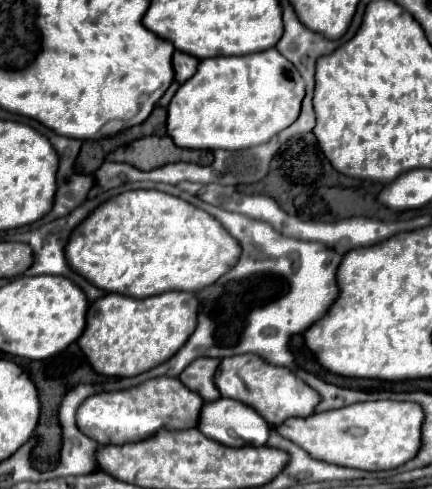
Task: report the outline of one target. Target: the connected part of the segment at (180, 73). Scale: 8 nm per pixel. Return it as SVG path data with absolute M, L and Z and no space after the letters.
M174 52L174 72L176 72L176 82L184 84L188 78L194 76L198 68L198 58L184 54L184 52Z

